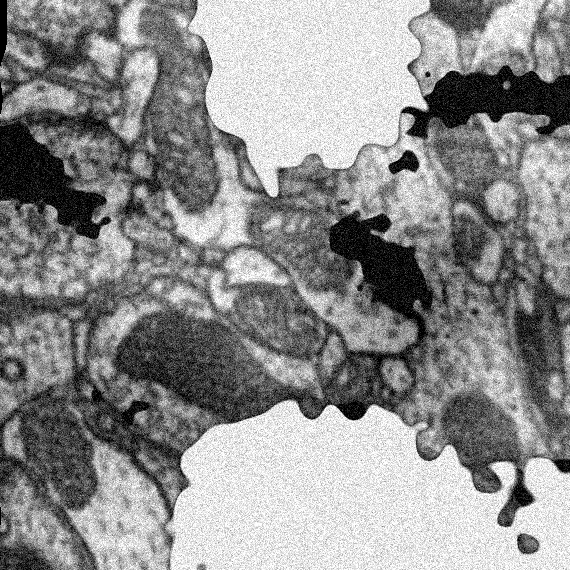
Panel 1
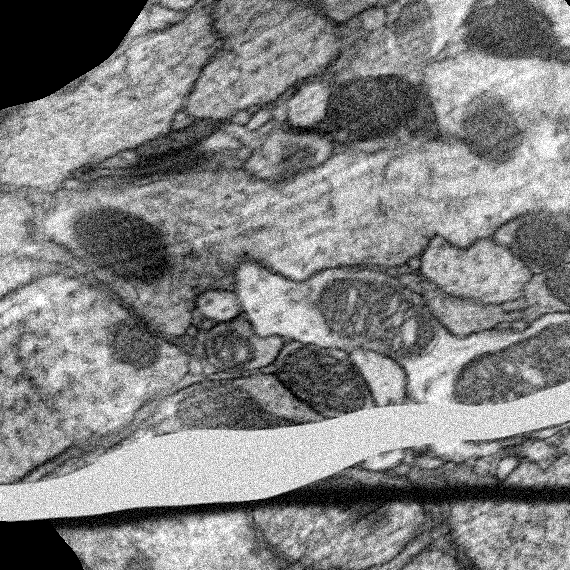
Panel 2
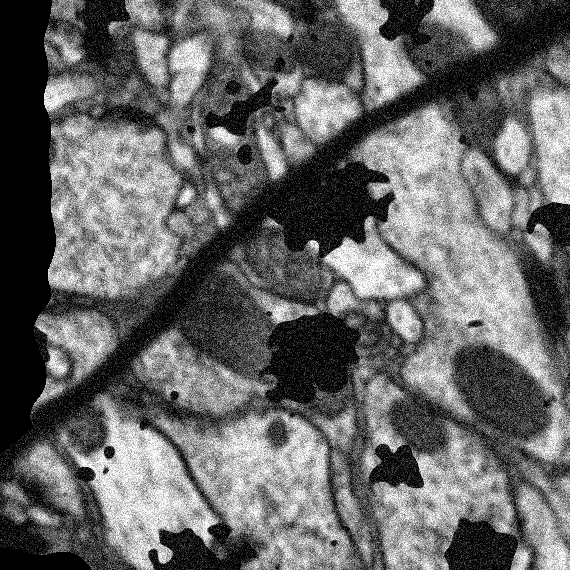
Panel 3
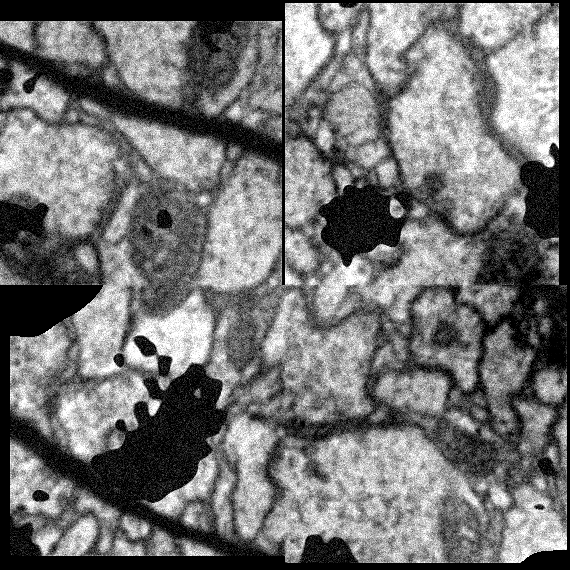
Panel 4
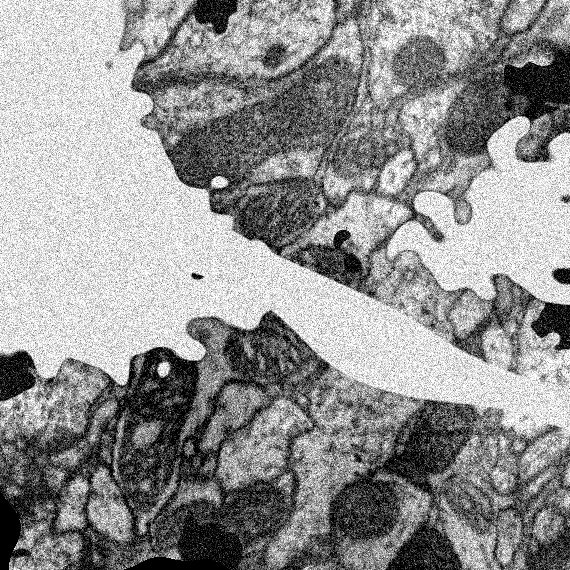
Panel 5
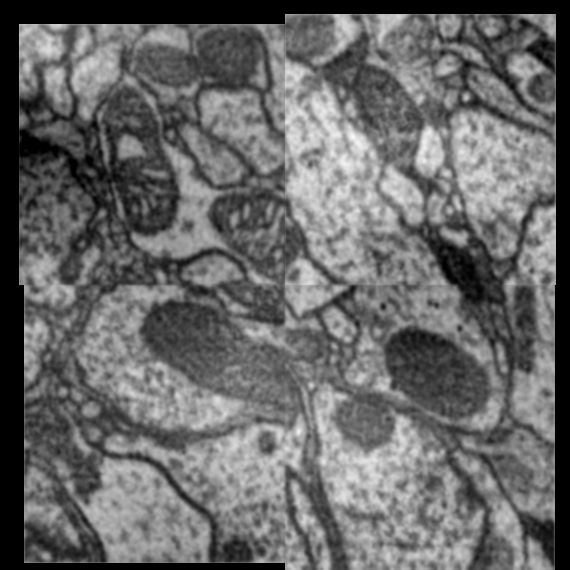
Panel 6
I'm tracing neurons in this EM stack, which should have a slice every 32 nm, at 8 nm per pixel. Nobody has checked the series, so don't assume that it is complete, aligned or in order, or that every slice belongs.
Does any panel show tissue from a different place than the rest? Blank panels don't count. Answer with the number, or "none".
4

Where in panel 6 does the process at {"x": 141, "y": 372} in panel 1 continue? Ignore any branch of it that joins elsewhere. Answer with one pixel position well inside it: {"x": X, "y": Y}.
{"x": 170, "y": 358}

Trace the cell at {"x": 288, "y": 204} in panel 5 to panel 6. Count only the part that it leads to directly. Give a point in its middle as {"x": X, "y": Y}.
{"x": 249, "y": 285}

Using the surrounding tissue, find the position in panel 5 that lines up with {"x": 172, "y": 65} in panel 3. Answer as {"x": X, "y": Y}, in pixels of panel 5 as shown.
{"x": 89, "y": 502}

